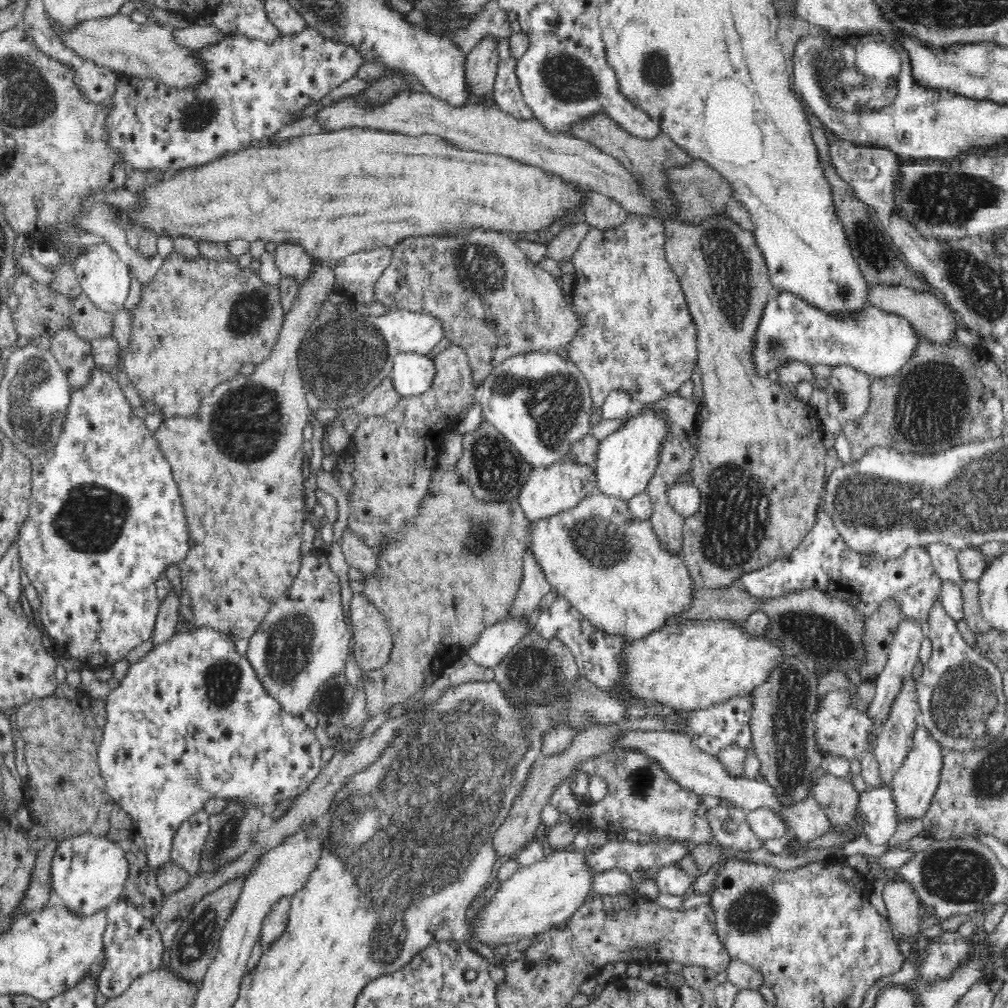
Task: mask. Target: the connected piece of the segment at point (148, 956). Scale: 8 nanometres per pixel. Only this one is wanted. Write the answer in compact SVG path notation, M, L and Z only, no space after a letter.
M117 900L108 907L109 923L104 933L103 947L106 966L100 973L100 982L97 983L98 990L109 999L124 992L133 978L160 965L164 944L160 938L161 931L158 930L155 921L142 916L136 907L122 900Z

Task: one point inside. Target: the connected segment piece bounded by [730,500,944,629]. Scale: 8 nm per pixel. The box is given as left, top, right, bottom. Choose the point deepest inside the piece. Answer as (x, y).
(822, 563)

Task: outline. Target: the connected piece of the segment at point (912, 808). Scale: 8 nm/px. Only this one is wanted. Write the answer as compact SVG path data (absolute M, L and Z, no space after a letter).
M919 725L914 736L913 748L900 771L888 785L894 799L895 820L899 826L912 820L924 819L928 814L939 786L943 755L942 750L938 748L938 742L934 741L934 738L926 733L926 729Z

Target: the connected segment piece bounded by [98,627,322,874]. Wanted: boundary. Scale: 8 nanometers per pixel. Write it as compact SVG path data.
M212 627L195 628L189 633L180 633L163 643L154 644L149 653L144 654L138 662L129 665L126 676L120 680L120 685L108 694L105 707L107 719L103 728L103 735L98 750L99 771L102 772L106 784L107 794L137 825L137 831L144 838L148 869L154 874L162 871L163 866L170 863L173 836L181 822L205 809L205 803L212 798L230 799L240 798L250 804L258 804L265 808L275 806L282 799L293 800L314 783L322 771L322 746L319 744L315 732L308 728L301 716L286 712L282 703L266 691L262 681L248 657L236 652L234 641L222 631Z

